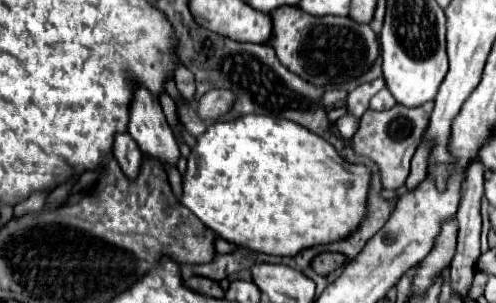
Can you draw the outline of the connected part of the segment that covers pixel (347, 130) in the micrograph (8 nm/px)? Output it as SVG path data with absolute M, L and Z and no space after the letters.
M345 115L345 117L341 117L335 125L337 125L339 135L341 135L343 139L350 140L359 127L359 119L355 119L355 115Z

